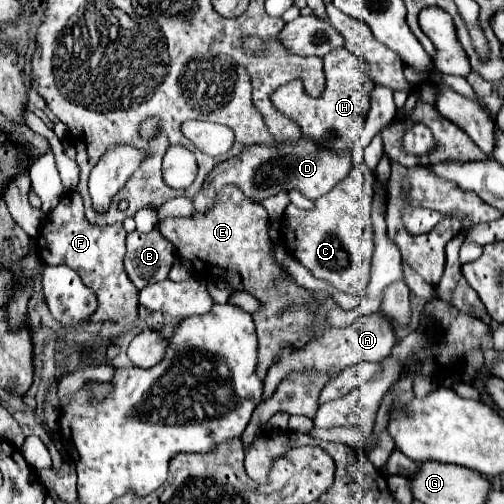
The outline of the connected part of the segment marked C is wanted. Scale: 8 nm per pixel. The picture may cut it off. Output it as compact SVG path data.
M363 165L353 169L341 183L329 193L315 199L313 209L289 209L283 215L283 233L287 251L311 271L315 279L327 281L331 287L363 295L369 283L369 265L373 255L373 227L371 227L371 197L373 197L373 175Z

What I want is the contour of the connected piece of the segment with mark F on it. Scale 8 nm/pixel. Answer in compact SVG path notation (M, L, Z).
M77 191L65 193L61 203L47 215L41 235L37 237L37 249L41 251L41 259L47 265L67 265L75 269L83 283L95 291L99 307L87 319L89 323L139 323L139 303L137 303L137 287L129 283L125 275L123 259L125 259L125 227L123 223L113 225L93 225L85 219L83 199Z

